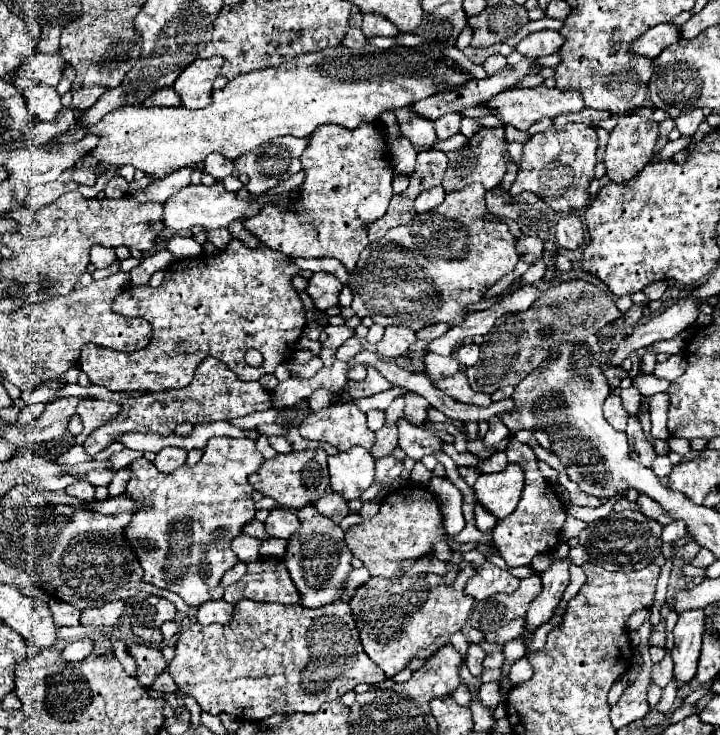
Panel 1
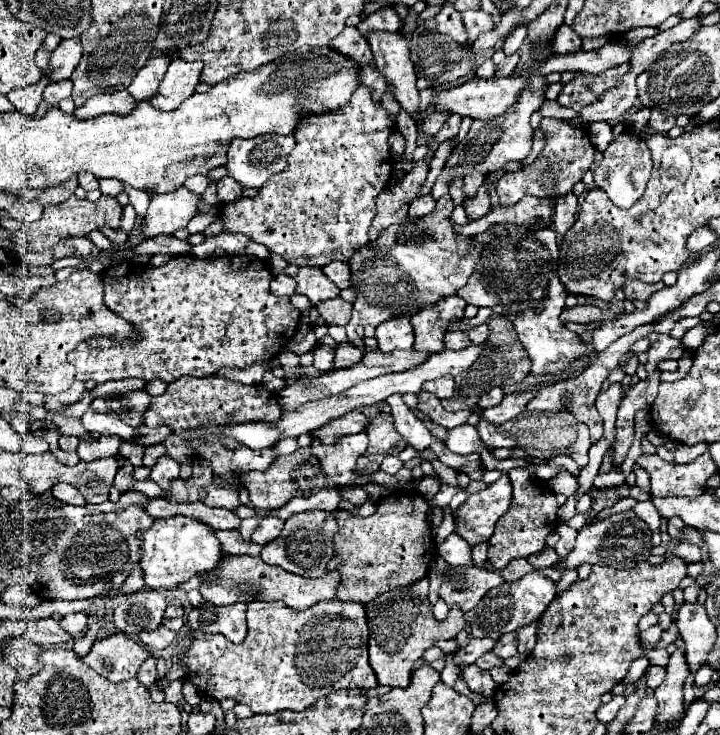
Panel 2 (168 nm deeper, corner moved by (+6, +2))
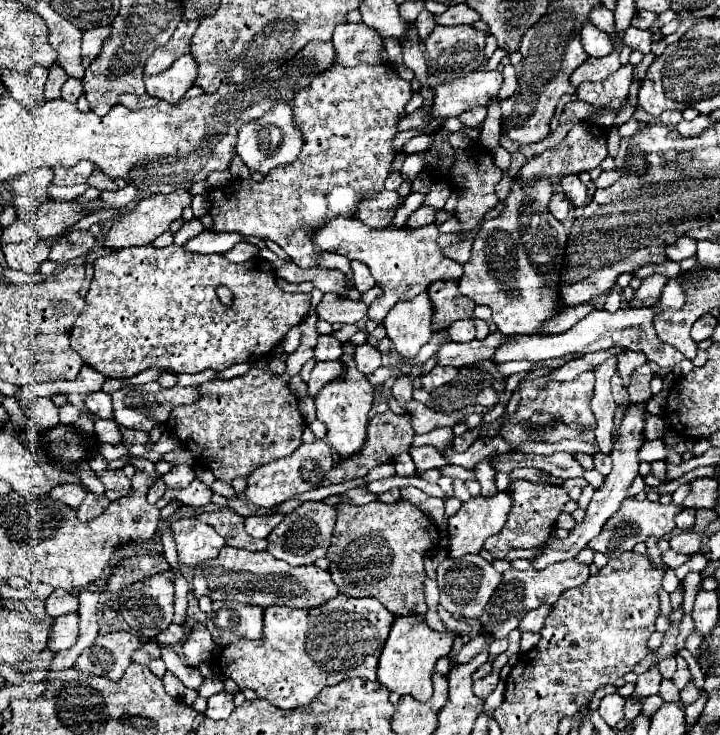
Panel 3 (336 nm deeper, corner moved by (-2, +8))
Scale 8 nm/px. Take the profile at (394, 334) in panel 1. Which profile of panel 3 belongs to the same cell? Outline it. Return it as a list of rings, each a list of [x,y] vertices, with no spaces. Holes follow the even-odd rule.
[[[428,292],[416,296],[412,302],[398,302],[384,318],[384,328],[394,348],[404,358],[416,358],[418,350],[432,338],[434,306]]]

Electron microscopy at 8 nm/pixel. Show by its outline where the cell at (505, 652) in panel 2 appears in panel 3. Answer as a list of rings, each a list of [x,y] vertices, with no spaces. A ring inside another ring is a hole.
[[[544,604],[544,606],[538,606],[536,610],[532,610],[532,612],[528,612],[526,614],[526,618],[520,622],[520,632],[522,630],[542,630],[542,624],[544,624],[544,620],[546,620],[546,616],[550,614],[550,610],[552,610],[552,606],[548,606],[548,604]]]

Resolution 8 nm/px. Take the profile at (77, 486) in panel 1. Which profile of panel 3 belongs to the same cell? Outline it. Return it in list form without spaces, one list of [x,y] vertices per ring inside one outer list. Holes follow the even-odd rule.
[[[62,484],[62,486],[52,488],[52,492],[50,492],[50,498],[60,500],[62,504],[66,504],[72,510],[76,510],[80,506],[84,496],[86,496],[86,492],[80,484]]]

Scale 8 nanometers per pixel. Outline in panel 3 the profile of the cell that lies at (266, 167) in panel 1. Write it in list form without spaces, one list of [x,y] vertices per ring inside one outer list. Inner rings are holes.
[[[278,102],[262,118],[246,122],[240,128],[236,150],[238,150],[238,156],[244,160],[244,164],[250,170],[258,170],[262,174],[268,174],[276,166],[284,166],[284,164],[294,162],[298,158],[302,146],[304,146],[302,136],[300,136],[298,128],[294,126],[294,118],[292,118],[292,104],[290,102]]]

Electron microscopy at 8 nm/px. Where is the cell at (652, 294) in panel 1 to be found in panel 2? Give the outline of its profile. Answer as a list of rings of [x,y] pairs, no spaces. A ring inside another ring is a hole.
[[[628,282],[628,288],[624,288],[626,300],[636,302],[636,300],[648,300],[648,296],[652,296],[652,292],[664,288],[662,282],[656,284],[642,284],[642,282]]]

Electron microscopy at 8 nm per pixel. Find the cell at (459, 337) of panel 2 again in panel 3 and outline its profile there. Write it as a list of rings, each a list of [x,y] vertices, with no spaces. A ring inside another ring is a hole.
[[[458,320],[448,326],[448,334],[452,342],[472,342],[476,338],[474,320]]]

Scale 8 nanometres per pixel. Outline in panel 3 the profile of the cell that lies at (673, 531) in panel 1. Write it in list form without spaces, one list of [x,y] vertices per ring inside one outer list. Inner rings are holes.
[[[684,508],[676,514],[676,528],[680,530],[690,530],[694,526],[694,510],[692,508]]]

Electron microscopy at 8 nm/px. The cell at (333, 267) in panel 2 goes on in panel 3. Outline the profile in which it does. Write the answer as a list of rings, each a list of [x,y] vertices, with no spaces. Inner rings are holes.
[[[354,260],[354,262],[352,262],[352,272],[354,272],[356,290],[358,290],[360,294],[364,294],[364,292],[368,292],[370,288],[376,286],[376,280],[372,278],[368,266],[364,266],[362,262],[356,262],[356,260]]]

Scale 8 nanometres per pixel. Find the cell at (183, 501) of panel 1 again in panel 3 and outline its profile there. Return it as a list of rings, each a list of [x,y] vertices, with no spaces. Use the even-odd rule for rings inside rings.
[[[182,518],[172,524],[174,540],[178,546],[178,560],[184,566],[196,566],[202,560],[216,558],[220,548],[226,544],[224,538],[200,520]]]

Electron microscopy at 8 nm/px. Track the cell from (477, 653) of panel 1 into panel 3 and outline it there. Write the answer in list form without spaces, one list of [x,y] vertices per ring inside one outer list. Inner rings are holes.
[[[494,670],[494,672],[492,672],[492,674],[488,674],[486,678],[482,678],[482,680],[476,680],[476,682],[474,682],[474,694],[476,694],[478,698],[486,700],[486,698],[494,692],[496,684],[498,684],[498,672]]]

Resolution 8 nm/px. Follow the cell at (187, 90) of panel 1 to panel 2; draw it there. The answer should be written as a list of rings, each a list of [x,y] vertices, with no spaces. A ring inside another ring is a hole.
[[[172,60],[168,72],[158,88],[156,98],[150,102],[160,110],[176,110],[184,100],[188,100],[196,92],[196,84],[200,82],[202,72],[200,62],[186,62],[186,60]]]

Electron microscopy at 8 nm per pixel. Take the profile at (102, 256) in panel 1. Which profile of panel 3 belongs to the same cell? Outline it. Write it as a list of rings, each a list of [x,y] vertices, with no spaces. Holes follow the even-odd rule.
[[[74,230],[60,242],[52,246],[50,260],[54,262],[70,262],[78,256],[84,256],[88,250],[92,250],[96,244],[96,238],[88,230]]]

